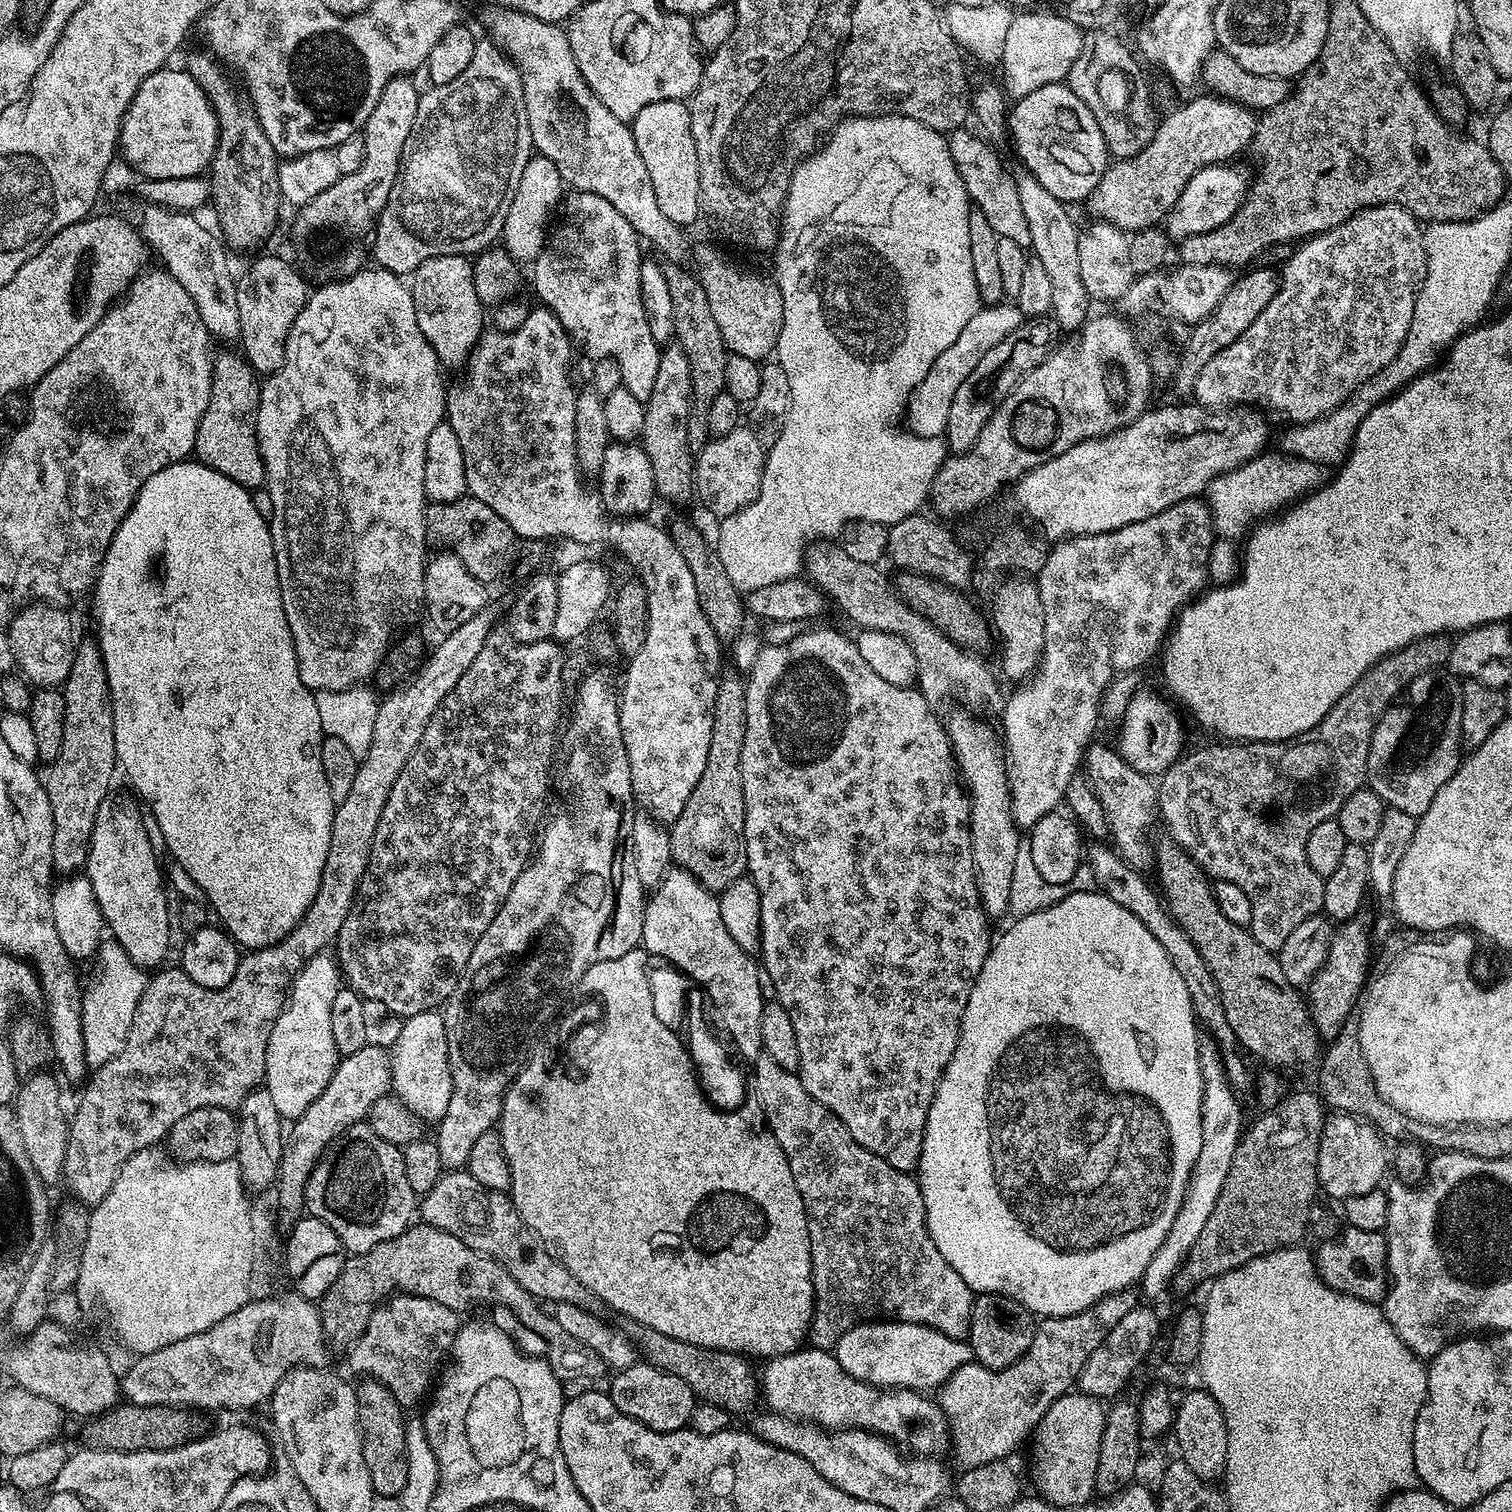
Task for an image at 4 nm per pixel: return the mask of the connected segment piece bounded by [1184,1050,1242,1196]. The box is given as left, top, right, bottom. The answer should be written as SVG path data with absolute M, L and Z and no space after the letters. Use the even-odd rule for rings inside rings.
M1201 1051L1200 1073L1202 1074L1202 1150L1198 1150L1198 1162L1194 1162L1192 1173L1184 1196L1218 1196L1222 1194L1222 1182L1226 1182L1226 1174L1230 1174L1230 1162L1234 1162L1234 1150L1240 1145L1242 1124L1240 1128L1240 1104L1238 1093L1224 1073L1224 1064L1220 1061L1219 1051Z

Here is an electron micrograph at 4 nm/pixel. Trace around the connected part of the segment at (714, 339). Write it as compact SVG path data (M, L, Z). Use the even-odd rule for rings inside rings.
M682 270L667 271L670 298L673 300L674 338L690 362L692 408L687 419L687 445L692 453L700 452L710 439L709 410L718 394L725 391L725 364L728 351L722 334L710 312L708 298L699 279L692 273Z

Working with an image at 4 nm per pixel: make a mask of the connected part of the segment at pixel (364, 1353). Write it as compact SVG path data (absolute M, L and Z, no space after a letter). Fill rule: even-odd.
M393 1295L370 1314L366 1330L347 1349L348 1364L361 1372L361 1377L382 1382L401 1406L416 1404L429 1395L437 1375L436 1367L443 1365L451 1353L461 1323L457 1312L442 1306L442 1302L421 1296Z

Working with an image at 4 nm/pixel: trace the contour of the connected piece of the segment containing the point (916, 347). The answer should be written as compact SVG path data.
M895 114L849 116L841 120L831 136L792 172L774 249L774 279L781 290L784 311L781 336L778 338L774 356L782 370L786 370L792 405L782 426L782 434L767 449L759 494L754 502L750 502L750 506L723 517L719 521L720 529L716 532L716 540L714 538L714 547L726 566L726 574L741 593L747 594L774 582L799 577L803 553L809 542L819 538L839 537L848 523L865 520L891 526L902 522L902 518L917 515L923 509L920 508L923 504L925 507L934 478L950 455L948 442L943 436L916 436L902 421L906 416L908 399L914 394L922 378L926 378L938 354L942 354L942 350L948 349L956 341L966 322L970 322L970 318L974 318L976 311L982 307L980 284L976 281L978 269L970 263L969 207L968 191L964 189L962 178L954 166L954 158L950 158L947 135L935 132L933 128L914 118Z

